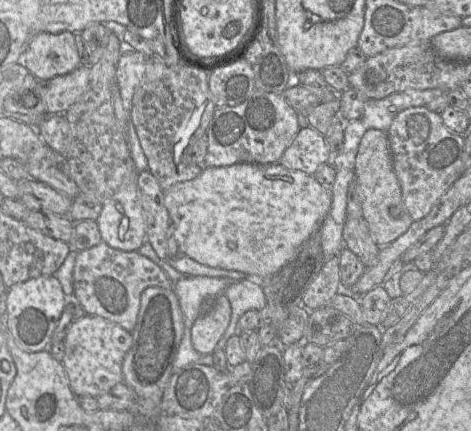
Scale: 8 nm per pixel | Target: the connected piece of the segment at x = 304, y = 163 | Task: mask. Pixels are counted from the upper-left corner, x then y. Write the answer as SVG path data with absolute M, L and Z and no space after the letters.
M309 126L299 129L278 163L289 170L313 175L320 165L329 162L329 152L325 136Z

